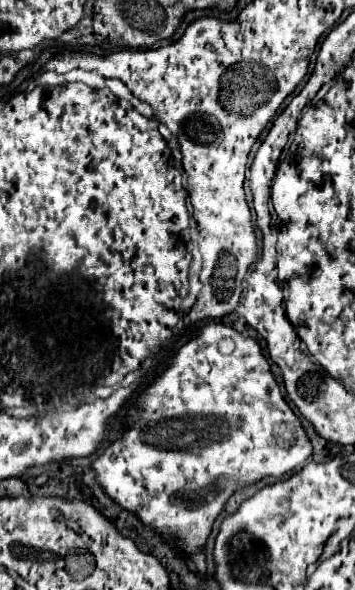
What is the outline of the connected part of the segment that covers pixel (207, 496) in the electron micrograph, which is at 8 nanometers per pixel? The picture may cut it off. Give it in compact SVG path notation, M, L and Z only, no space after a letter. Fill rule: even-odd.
M208 321L206 325L201 328L201 332L189 340L185 346L181 346L171 362L171 366L143 392L143 396L135 402L135 406L129 410L127 414L127 426L129 430L123 434L123 438L119 438L117 442L111 442L111 446L105 450L105 454L101 454L95 462L93 462L93 470L97 474L97 482L105 488L105 492L117 502L121 504L125 510L129 512L135 512L143 524L149 524L153 528L157 528L161 534L167 534L169 538L177 538L181 542L181 550L185 550L193 564L191 568L205 574L205 554L203 554L203 546L205 546L205 540L211 532L211 526L213 526L213 520L221 514L225 502L229 500L229 496L243 488L243 486L249 486L265 476L277 476L281 478L285 472L291 472L293 468L297 468L301 462L305 462L311 454L311 444L309 444L309 438L299 422L299 418L295 416L295 412L289 408L289 404L283 400L281 392L279 392L279 386L269 370L269 364L265 360L265 356L261 354L261 348L259 344L253 340L253 338L245 338L241 336L237 330L229 328L228 325L225 325L217 321ZM221 338L233 338L235 342L235 350L229 354L229 356L223 356L217 348L219 340Z

